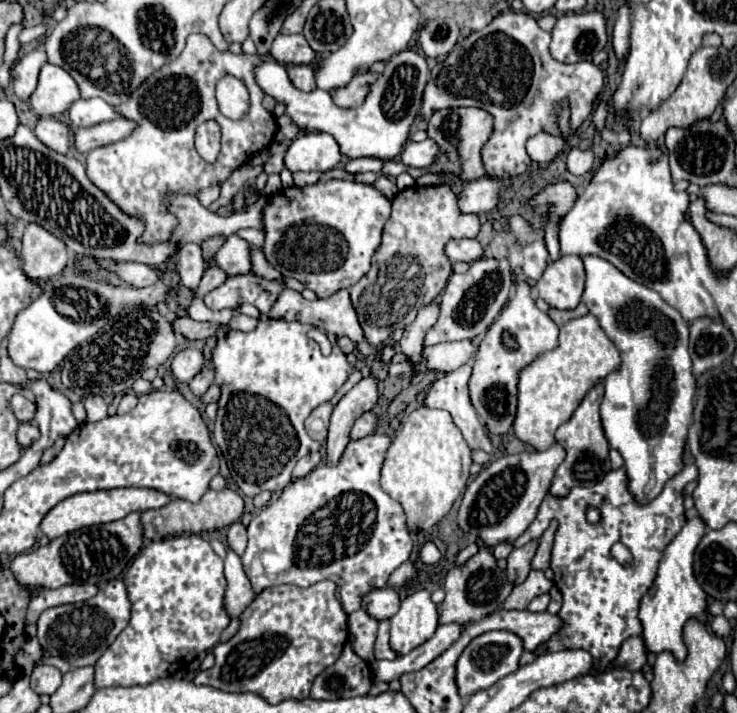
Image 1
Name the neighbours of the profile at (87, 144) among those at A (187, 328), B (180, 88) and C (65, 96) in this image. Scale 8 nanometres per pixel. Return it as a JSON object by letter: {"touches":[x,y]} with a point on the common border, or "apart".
{"A":"apart","B":{"touches":[119,140]},"C":"apart"}

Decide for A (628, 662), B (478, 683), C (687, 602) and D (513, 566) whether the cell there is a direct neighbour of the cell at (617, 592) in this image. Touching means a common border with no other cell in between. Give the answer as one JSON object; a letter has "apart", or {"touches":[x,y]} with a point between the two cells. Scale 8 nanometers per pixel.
{"A":{"touches":[621,645]},"B":{"touches":[519,657]},"C":{"touches":[655,576]},"D":{"touches":[527,543]}}

